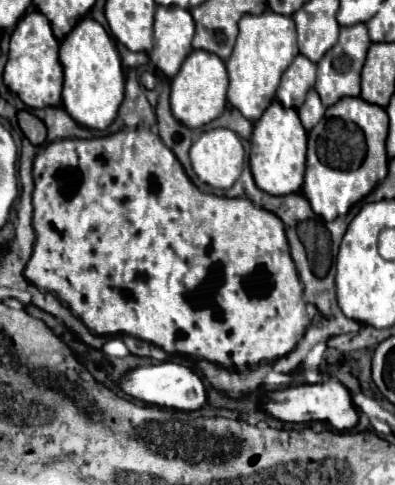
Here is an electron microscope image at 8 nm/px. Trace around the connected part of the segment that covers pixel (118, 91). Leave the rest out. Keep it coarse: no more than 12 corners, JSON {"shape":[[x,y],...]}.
{"shape":[[86,17],[60,43],[62,105],[106,129],[125,90],[114,39]]}

